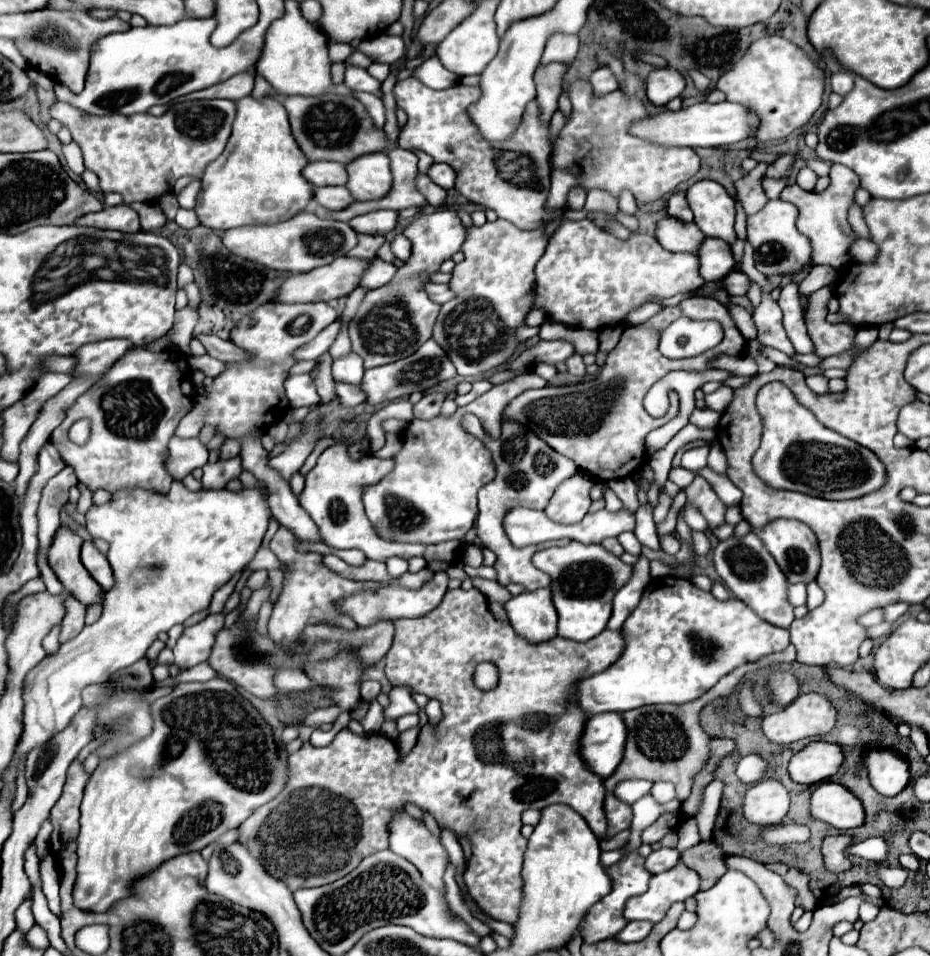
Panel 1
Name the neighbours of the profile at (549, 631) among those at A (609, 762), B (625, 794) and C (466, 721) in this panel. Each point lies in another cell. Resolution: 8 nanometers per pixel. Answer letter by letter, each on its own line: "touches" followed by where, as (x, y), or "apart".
A: apart
B: apart
C: touches (525, 637)

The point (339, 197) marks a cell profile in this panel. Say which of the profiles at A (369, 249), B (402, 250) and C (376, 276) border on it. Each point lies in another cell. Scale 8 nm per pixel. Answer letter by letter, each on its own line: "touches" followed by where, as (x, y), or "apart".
A: apart
B: apart
C: apart

